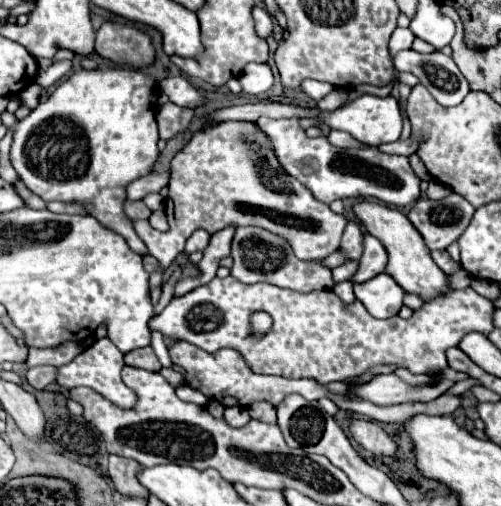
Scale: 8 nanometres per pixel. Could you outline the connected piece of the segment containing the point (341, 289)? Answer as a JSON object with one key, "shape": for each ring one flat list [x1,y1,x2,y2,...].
{"shape":[[341,281,341,283,335,283,335,289,337,297,347,305,347,303,353,303,355,301,355,293,353,293,353,285,349,281]]}

